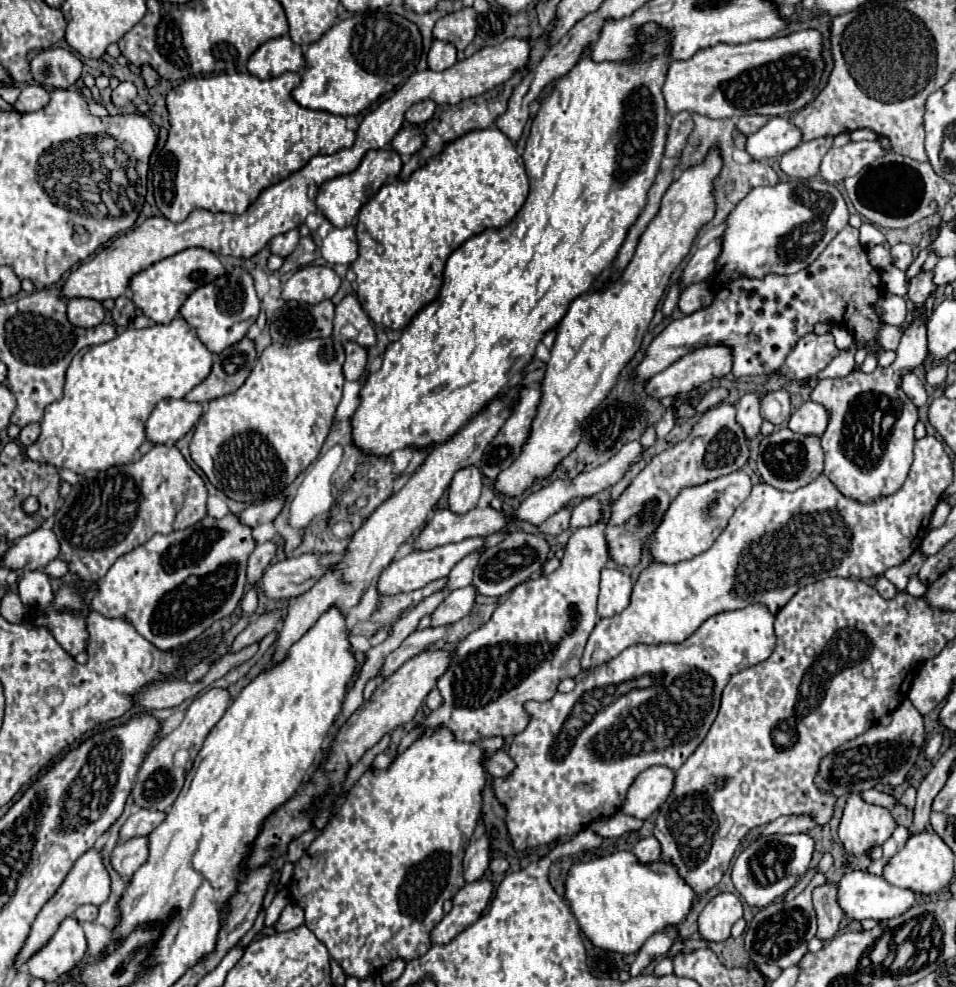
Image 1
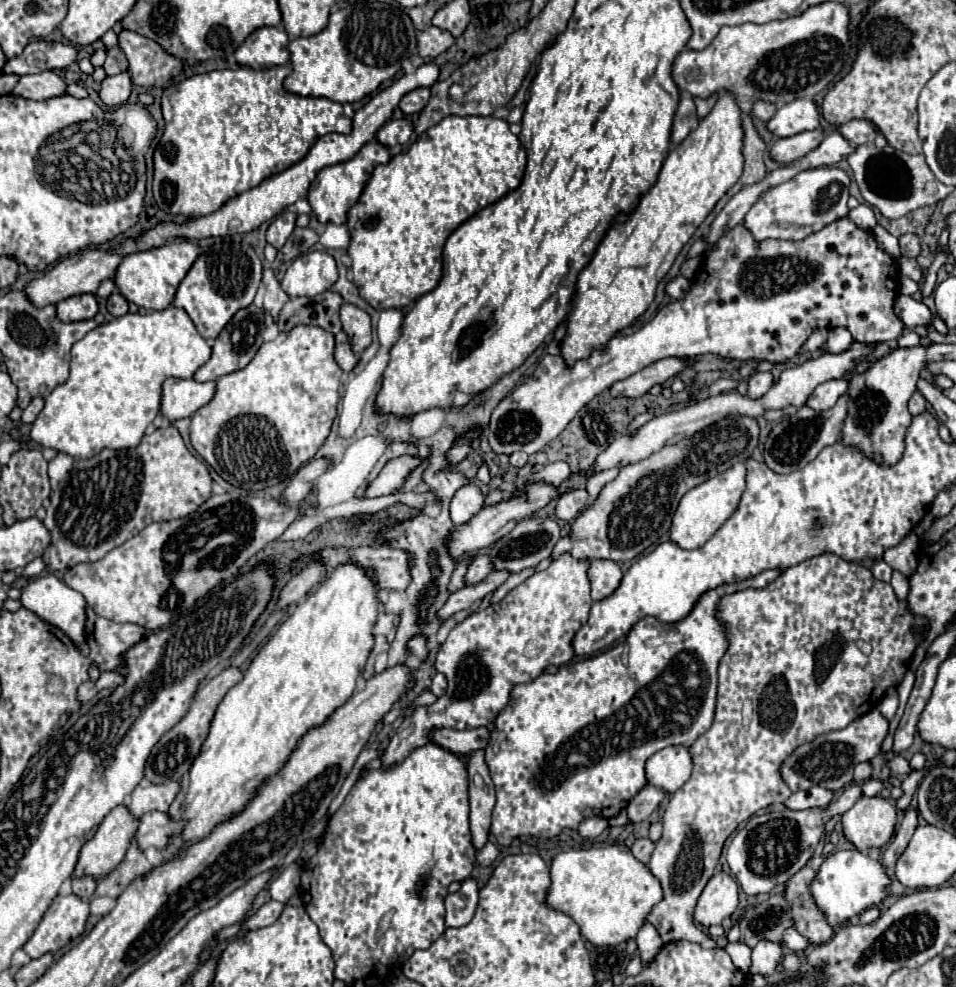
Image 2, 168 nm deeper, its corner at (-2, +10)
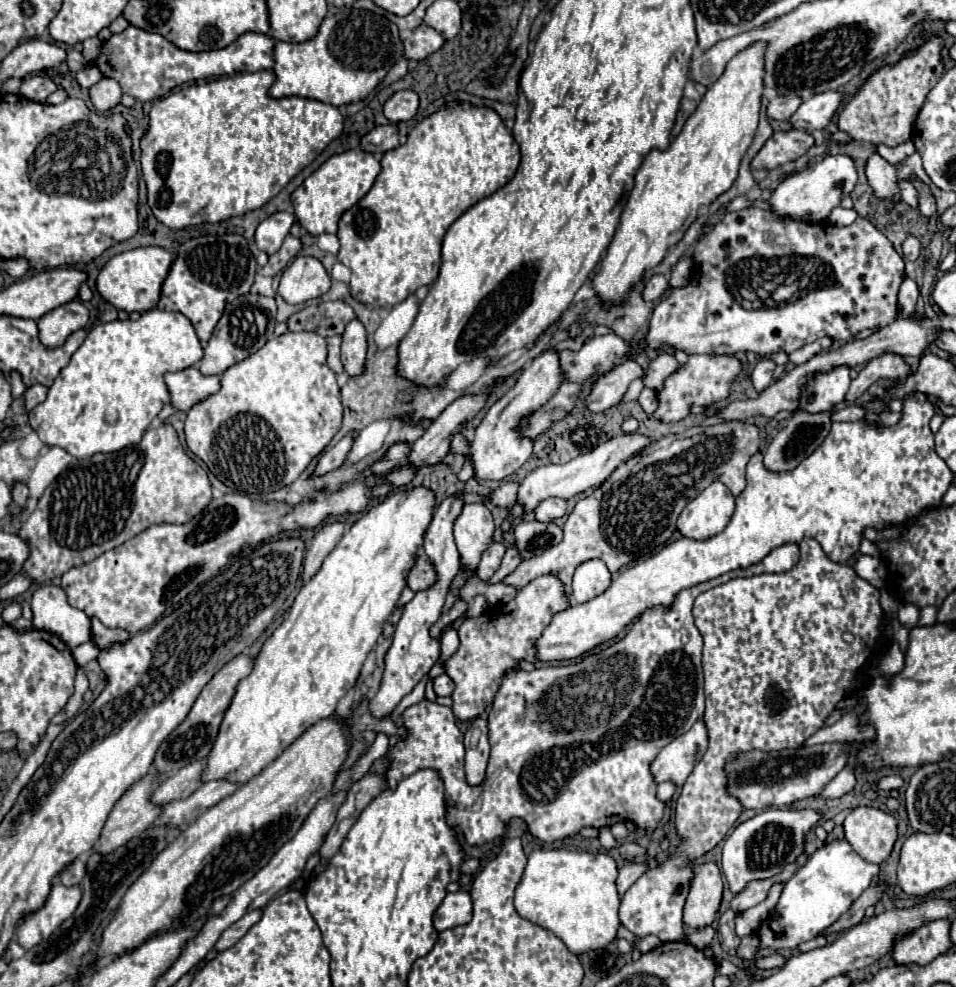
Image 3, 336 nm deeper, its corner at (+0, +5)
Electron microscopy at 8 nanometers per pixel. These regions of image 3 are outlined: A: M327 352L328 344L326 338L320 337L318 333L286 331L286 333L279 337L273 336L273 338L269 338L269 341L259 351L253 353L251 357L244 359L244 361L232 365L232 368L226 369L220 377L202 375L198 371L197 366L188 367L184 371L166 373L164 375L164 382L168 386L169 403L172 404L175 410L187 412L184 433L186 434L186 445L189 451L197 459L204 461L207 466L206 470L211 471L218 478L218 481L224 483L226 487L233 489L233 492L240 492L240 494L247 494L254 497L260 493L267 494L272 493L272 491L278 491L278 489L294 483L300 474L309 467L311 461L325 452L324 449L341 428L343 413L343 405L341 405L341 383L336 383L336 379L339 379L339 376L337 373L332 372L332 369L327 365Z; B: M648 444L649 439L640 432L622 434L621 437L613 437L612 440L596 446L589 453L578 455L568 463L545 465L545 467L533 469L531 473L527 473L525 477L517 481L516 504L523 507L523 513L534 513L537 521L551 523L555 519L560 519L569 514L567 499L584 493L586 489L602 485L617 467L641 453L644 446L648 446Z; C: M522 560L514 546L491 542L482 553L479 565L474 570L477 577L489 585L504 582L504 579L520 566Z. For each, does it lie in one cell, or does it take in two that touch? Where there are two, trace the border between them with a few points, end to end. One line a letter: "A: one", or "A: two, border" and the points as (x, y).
A: two, border (220, 377), (219, 388), (211, 395), (196, 402), (186, 411)
B: two, border (565, 500), (559, 497), (548, 497), (533, 512)
C: two, border (506, 546), (500, 564), (487, 582)

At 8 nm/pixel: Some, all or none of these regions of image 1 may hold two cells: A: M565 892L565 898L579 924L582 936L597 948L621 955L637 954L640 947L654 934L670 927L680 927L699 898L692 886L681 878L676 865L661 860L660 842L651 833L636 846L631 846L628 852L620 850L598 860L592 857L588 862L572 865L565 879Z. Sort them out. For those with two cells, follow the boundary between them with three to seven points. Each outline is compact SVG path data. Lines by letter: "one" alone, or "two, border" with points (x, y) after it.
A: two, border (631, 848), (632, 852), (641, 861), (649, 862), (660, 859)

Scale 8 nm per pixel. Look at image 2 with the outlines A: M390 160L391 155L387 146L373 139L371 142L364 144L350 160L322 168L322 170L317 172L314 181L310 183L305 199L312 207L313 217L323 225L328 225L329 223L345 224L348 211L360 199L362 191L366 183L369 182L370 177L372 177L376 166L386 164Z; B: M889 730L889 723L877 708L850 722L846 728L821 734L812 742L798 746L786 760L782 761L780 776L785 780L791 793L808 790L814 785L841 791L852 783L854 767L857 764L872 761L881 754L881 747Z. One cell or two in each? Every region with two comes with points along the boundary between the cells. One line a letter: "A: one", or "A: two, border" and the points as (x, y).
A: one
B: one

